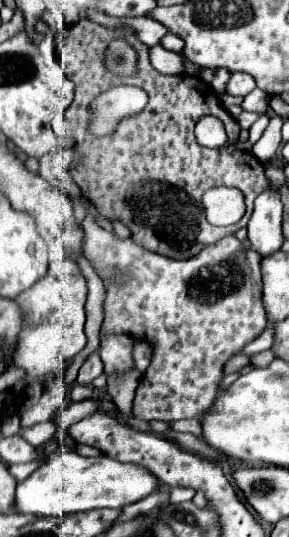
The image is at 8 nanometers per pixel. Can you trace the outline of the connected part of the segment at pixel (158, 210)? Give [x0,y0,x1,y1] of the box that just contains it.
[56,19,270,259]

